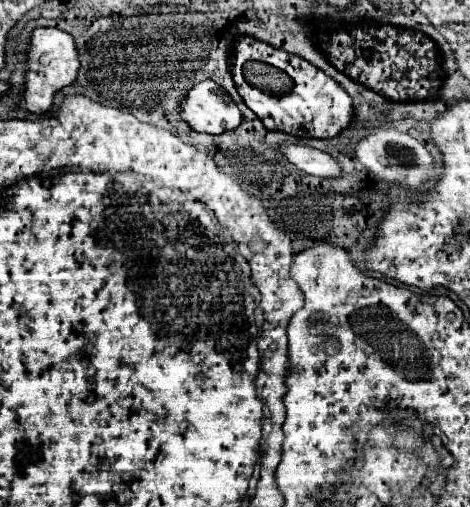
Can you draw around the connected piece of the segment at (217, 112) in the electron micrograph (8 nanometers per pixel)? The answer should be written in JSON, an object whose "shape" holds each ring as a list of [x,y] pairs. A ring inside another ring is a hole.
{"shape":[[[211,80],[195,84],[183,102],[183,120],[197,132],[223,134],[241,124],[241,112],[237,104],[213,86]]]}

